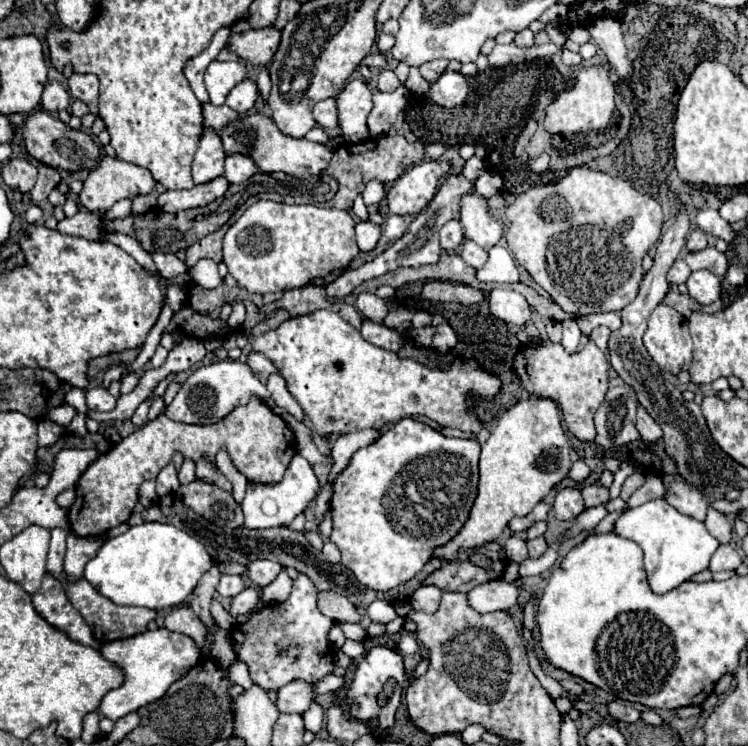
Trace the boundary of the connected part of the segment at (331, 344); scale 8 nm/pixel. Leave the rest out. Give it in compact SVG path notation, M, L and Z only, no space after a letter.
M316 310L304 316L288 318L278 328L252 338L252 348L274 362L278 374L286 380L288 392L298 400L320 436L350 434L364 428L382 430L386 424L394 424L406 416L426 416L440 426L452 426L478 434L482 430L482 422L476 408L480 400L494 400L502 386L500 378L484 370L472 358L454 358L448 368L428 368L416 360L400 358L396 352L366 342L354 326L332 310Z

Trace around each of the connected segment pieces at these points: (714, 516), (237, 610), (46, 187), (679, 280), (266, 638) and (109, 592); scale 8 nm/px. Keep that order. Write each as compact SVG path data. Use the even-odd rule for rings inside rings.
M708 510L708 516L706 516L706 528L708 528L708 532L720 542L720 544L728 544L730 542L730 532L732 532L732 526L730 526L730 522L728 522L728 518L722 514L722 512L718 512L718 510Z
M250 586L250 588L246 588L246 590L242 590L238 596L234 596L232 598L232 604L230 604L230 614L232 616L240 616L240 614L246 614L248 610L252 610L254 606L256 606L256 602L258 602L258 590L254 588L254 586Z
M40 166L40 174L38 174L38 180L30 192L32 196L32 202L34 204L40 204L42 200L48 198L48 194L56 188L56 184L60 182L60 174L58 170L50 168L50 166Z
M676 260L676 262L672 264L670 272L668 272L668 282L670 282L670 284L684 284L684 282L688 280L690 272L692 272L692 270L688 268L688 264L686 264L684 260Z
M300 574L294 582L290 598L286 600L288 608L284 608L284 602L264 606L264 610L256 612L248 622L232 630L234 652L250 666L252 682L260 684L264 690L280 690L292 680L316 682L326 674L332 674L334 654L328 648L326 636L334 626L334 620L328 620L316 608L316 596L318 590L312 580ZM274 646L284 646L284 656L280 656Z
M148 522L108 538L84 566L84 578L114 604L160 610L182 604L212 564L206 548L184 530L172 524Z

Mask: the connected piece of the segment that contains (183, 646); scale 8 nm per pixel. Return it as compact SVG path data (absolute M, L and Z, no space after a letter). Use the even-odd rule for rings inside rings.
M166 628L148 630L132 638L102 644L100 654L108 662L124 670L122 686L110 690L100 702L100 714L114 722L130 712L136 712L144 704L150 704L152 700L158 700L160 696L164 696L168 686L180 680L180 676L186 676L188 668L192 668L192 664L196 664L200 658L200 652L192 638L178 634L178 632L170 632Z

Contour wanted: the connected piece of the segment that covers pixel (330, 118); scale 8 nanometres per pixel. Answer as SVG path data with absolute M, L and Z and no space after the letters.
M328 98L328 100L320 100L314 106L314 120L320 128L324 130L334 130L338 128L338 112L336 112L336 100Z

